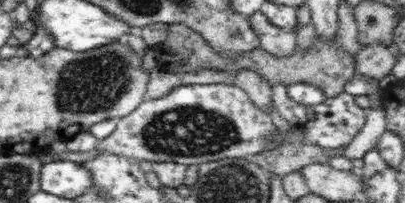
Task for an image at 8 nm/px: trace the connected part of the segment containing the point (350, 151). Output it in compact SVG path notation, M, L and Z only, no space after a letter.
M383 104L379 108L367 110L364 126L357 132L357 135L350 141L343 153L343 156L349 158L351 163L353 163L353 159L363 157L369 149L378 145L381 135L386 131L384 113Z

